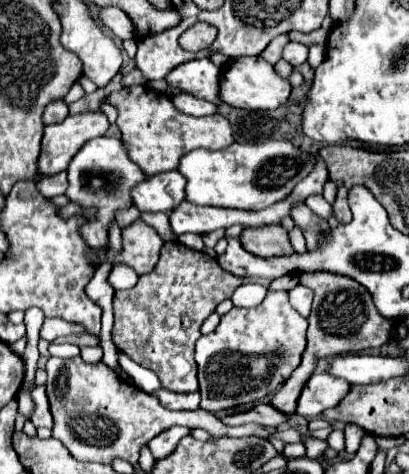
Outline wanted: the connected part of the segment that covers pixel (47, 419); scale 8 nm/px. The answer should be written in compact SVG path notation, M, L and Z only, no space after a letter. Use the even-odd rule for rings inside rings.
M37 386L33 390L33 400L35 400L35 412L31 422L37 428L53 428L53 416L49 412L49 400L45 394L45 386Z

